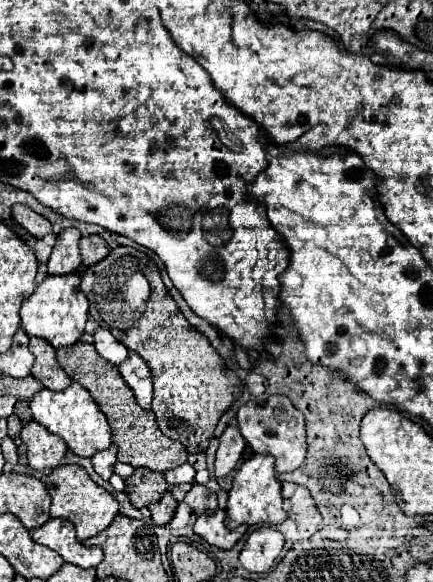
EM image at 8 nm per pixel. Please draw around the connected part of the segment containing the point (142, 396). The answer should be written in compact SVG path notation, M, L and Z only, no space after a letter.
M130 351L128 359L122 365L118 365L118 369L124 381L134 391L138 405L150 411L152 409L152 375L150 375L148 365L140 359L138 353Z

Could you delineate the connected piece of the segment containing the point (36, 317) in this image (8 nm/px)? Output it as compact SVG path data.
M70 273L70 275L48 275L36 291L22 303L20 309L20 319L22 319L22 329L32 337L42 337L46 339L52 347L68 347L76 343L82 333L84 325L88 321L88 299L80 291L80 275Z

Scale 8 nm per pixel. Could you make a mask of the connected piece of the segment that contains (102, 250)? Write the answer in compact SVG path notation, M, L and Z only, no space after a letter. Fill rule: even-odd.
M88 235L80 239L80 253L82 253L82 265L92 267L98 261L102 261L108 255L108 245L100 235Z

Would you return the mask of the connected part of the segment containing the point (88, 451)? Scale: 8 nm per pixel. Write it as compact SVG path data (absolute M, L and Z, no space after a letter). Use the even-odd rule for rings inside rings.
M72 383L64 391L42 389L30 401L30 411L34 415L34 421L44 425L50 433L62 437L66 441L68 449L72 449L80 457L92 457L94 453L104 451L112 445L110 425L108 425L104 413L100 411L98 403L92 399L92 395L80 383Z

